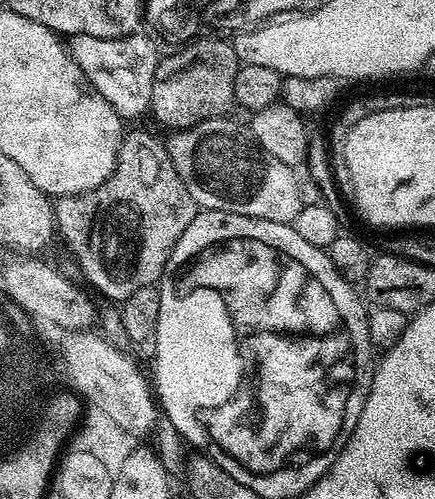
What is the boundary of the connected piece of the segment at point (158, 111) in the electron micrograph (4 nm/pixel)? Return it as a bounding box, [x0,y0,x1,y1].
[150,36,241,132]

